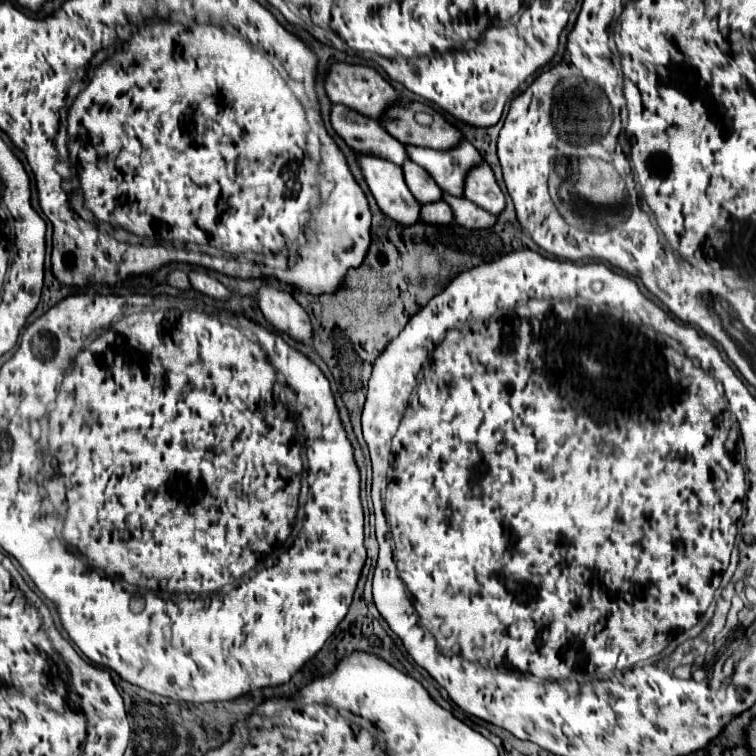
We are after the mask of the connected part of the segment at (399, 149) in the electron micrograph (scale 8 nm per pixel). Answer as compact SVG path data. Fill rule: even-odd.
M343 104L331 106L331 126L353 150L369 156L379 156L401 166L407 152L401 142L387 134L379 120L367 118Z

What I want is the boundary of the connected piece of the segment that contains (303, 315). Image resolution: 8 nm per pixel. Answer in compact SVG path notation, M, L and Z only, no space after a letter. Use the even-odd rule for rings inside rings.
M265 284L257 290L257 302L267 322L271 322L277 330L287 332L297 340L311 340L313 328L309 316L289 292Z

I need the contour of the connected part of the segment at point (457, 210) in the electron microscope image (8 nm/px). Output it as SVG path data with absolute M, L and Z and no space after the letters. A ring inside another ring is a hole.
M443 192L443 200L451 206L455 222L463 228L491 228L497 220L497 216L475 206L467 198L457 198L457 196L451 196L449 192Z

